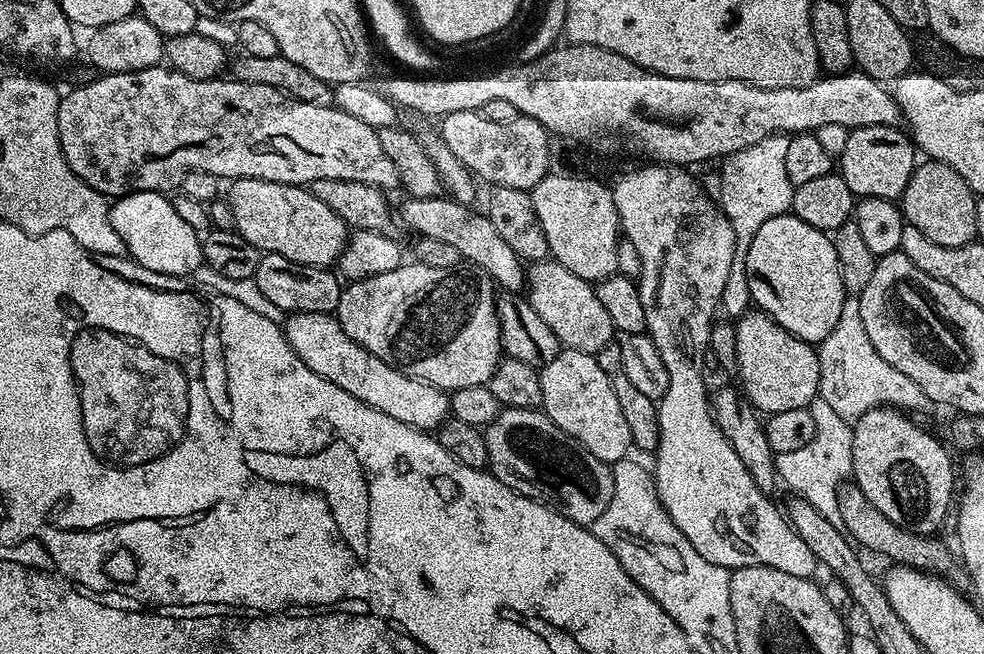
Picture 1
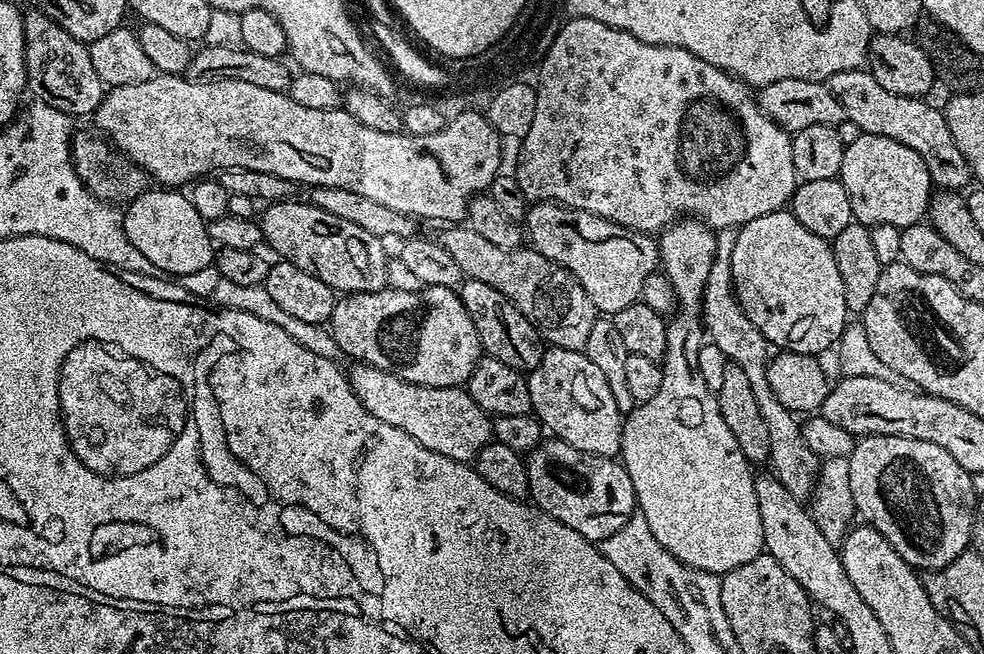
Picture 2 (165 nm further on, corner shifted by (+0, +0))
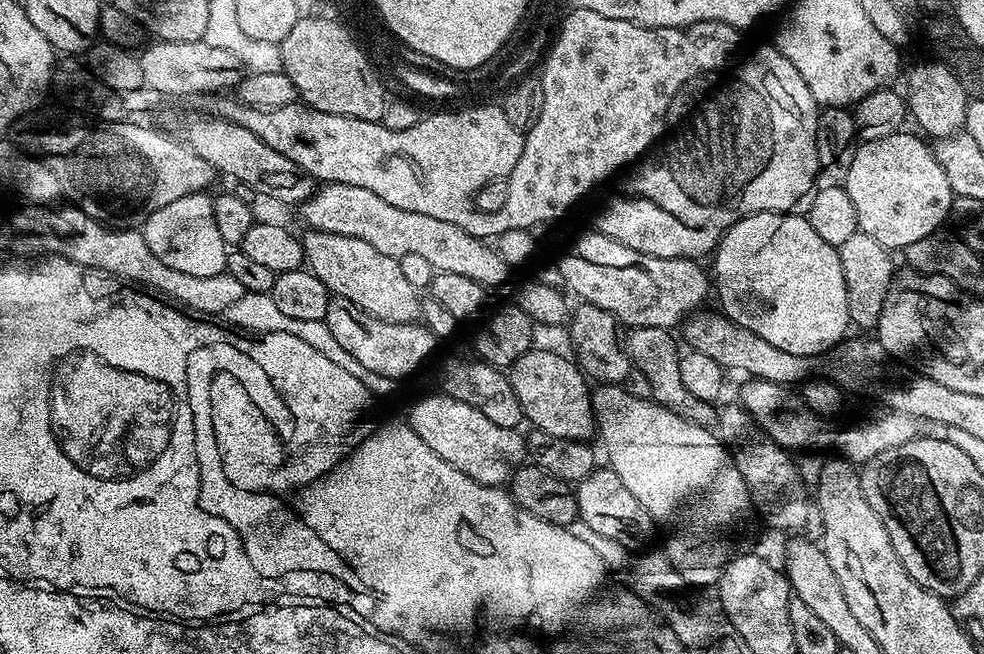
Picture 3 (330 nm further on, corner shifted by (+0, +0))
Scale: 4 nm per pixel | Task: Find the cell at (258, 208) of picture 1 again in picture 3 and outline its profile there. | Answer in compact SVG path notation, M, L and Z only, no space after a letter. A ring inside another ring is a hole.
M311 230L305 233L302 236L304 264L307 271L314 273L332 296L346 298L354 302L354 306L366 310L366 314L386 322L410 324L420 320L421 293L402 274L397 257L381 254L380 251L374 250L374 246L370 246L370 242L362 242L362 238L346 238L346 234L330 234Z

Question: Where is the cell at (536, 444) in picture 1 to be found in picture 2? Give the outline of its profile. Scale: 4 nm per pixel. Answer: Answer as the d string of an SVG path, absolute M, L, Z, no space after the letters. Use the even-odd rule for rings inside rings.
M555 438L541 439L540 443L527 453L528 466L528 496L535 507L540 508L546 514L550 514L558 522L570 526L570 530L578 530L582 538L599 542L610 538L631 516L637 515L636 495L634 494L634 482L630 482L630 474L624 469L619 459L611 456L595 456L586 454L582 450L574 450L566 442Z

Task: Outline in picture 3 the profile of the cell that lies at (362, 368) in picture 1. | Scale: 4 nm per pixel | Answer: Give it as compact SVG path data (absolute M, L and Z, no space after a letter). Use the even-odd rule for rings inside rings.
M443 394L435 395L424 396L421 400L413 402L412 409L406 416L406 423L412 427L414 434L418 434L418 438L422 438L422 442L426 442L426 446L430 446L434 454L438 454L438 458L450 462L454 470L462 470L462 474L474 478L479 484L496 486L501 482L511 480L513 472L526 460L525 437L519 436L521 433L517 429L498 426L495 422L490 422L486 414L474 410L474 406L466 406L466 402L458 402L458 398L450 398Z

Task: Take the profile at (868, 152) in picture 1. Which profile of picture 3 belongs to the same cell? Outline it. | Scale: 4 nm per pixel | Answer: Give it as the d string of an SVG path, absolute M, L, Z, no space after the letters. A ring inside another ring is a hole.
M901 130L886 138L863 141L853 152L850 170L842 182L850 202L854 202L859 231L889 250L903 250L910 242L937 235L940 223L949 219L952 210L954 197L950 182L946 182L946 170L938 166L935 151L916 136Z

